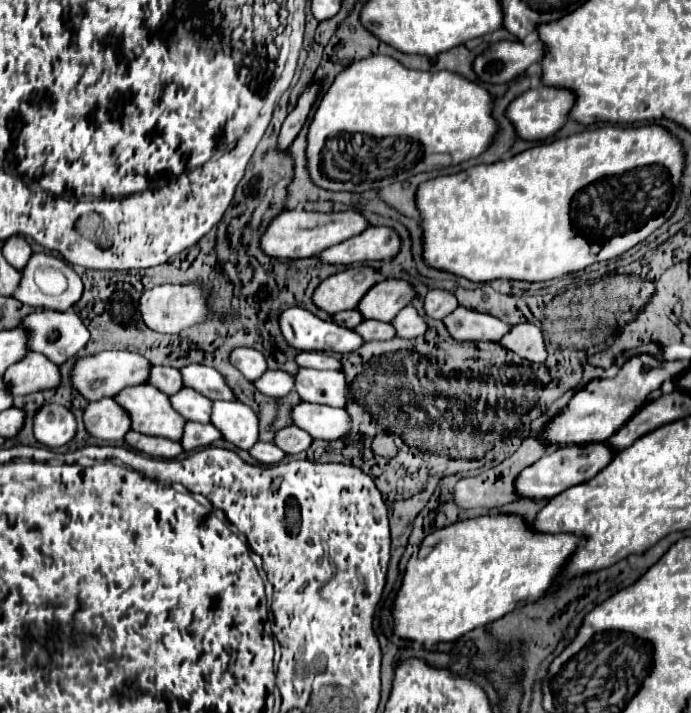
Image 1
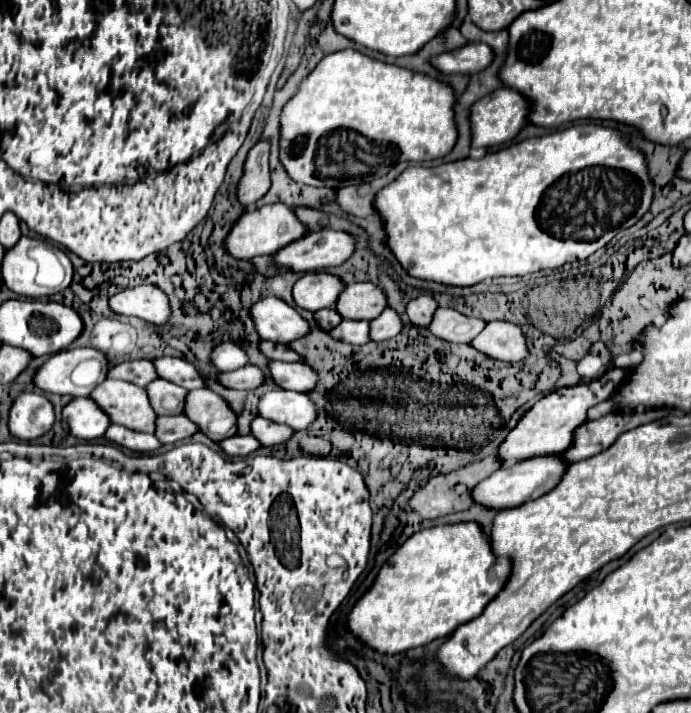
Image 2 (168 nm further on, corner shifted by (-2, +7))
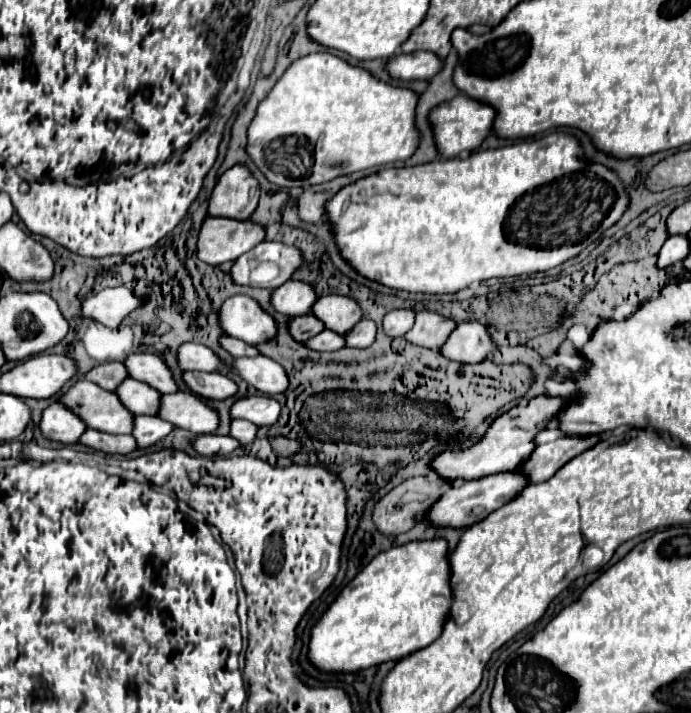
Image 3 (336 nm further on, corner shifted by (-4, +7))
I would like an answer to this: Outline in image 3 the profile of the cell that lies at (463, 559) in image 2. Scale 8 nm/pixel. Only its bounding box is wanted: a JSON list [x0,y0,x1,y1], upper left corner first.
[307,539,451,673]

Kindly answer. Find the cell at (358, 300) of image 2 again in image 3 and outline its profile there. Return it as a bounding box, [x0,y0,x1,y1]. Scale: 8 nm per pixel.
[311,295,361,335]

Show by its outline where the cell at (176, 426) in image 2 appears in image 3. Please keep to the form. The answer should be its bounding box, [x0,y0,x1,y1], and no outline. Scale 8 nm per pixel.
[131,415,173,449]

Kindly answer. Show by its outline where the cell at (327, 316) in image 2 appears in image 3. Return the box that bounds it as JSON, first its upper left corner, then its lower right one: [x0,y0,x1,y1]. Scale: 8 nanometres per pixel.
[289,315,323,341]

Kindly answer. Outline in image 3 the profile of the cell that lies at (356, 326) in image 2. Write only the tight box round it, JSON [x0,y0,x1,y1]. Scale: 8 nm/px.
[303,329,345,351]

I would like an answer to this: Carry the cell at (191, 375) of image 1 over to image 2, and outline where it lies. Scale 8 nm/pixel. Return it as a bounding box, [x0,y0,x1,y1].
[155,357,207,389]

